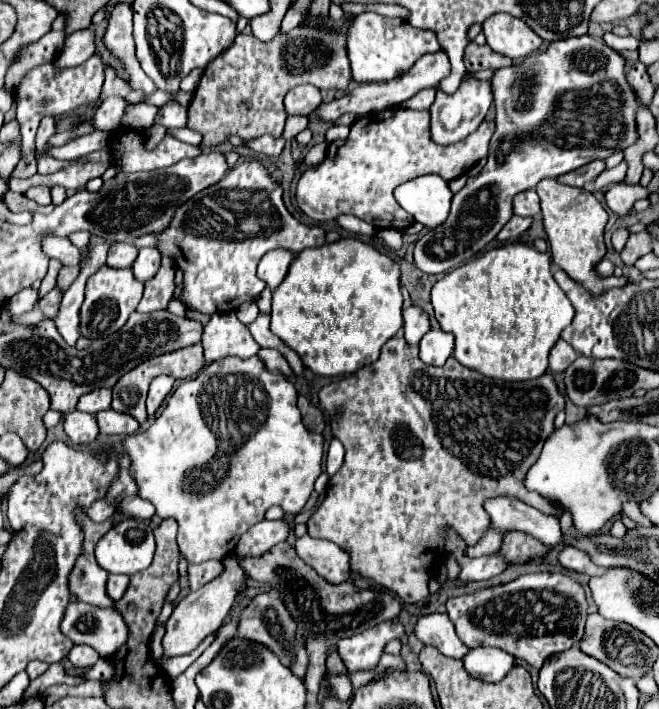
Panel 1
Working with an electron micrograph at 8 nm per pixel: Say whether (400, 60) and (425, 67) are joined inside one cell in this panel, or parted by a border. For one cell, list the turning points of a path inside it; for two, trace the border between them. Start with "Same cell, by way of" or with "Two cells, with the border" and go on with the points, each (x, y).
Two cells, with the border (393, 79), (396, 76), (401, 76), (404, 72), (408, 72), (410, 68), (414, 67), (416, 60), (423, 55), (438, 52)

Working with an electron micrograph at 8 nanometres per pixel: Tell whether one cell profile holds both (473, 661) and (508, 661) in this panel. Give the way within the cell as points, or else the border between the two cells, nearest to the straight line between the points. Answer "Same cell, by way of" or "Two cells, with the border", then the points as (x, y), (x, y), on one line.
Same cell, by way of (491, 661)

